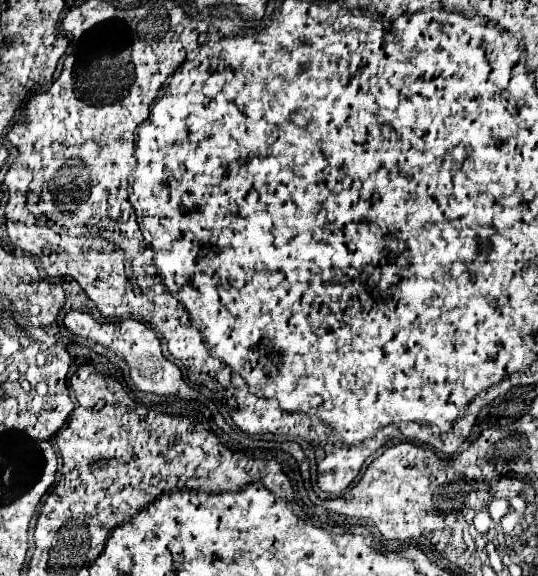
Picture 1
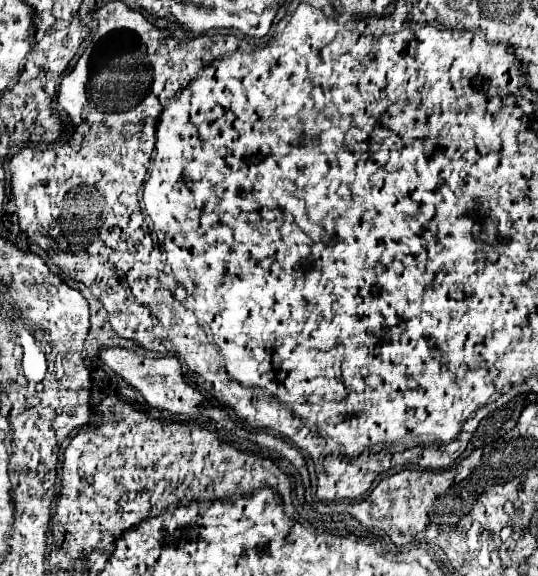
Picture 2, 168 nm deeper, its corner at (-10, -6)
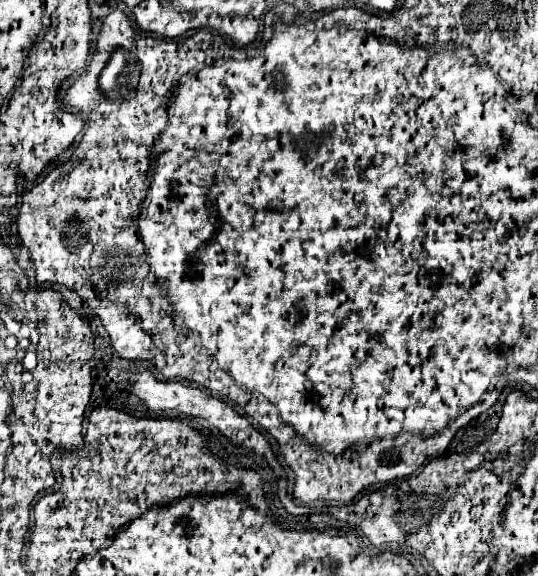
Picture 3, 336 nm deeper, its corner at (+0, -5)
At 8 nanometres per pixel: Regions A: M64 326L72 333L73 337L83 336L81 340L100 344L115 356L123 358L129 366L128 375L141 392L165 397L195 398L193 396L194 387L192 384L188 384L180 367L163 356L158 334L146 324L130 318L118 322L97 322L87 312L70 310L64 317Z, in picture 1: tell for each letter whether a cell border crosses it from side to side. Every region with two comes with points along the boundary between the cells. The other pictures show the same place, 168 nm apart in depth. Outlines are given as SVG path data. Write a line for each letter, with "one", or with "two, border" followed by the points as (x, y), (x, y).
A: one

